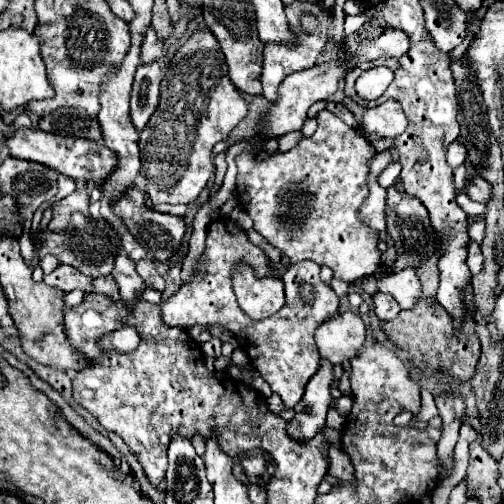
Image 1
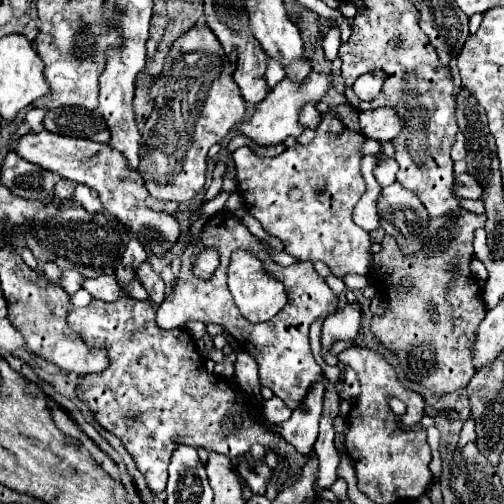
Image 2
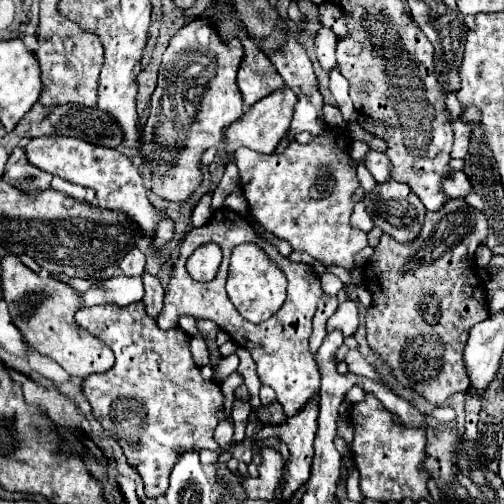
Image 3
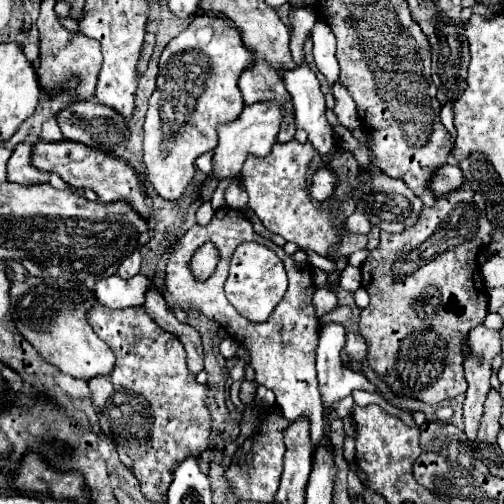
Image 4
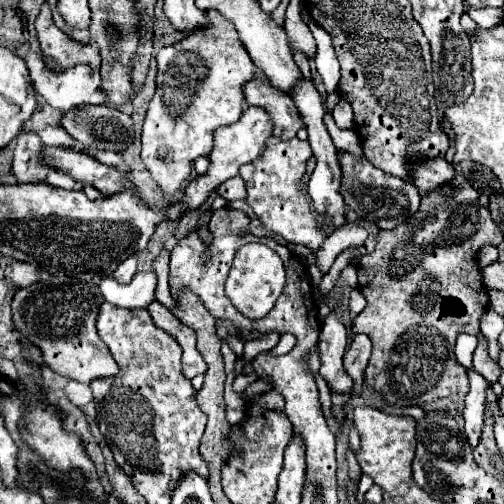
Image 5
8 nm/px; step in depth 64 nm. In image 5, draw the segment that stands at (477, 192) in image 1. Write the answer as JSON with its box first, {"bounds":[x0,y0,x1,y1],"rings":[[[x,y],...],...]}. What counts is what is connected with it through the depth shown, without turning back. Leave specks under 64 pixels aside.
{"bounds":[414,158,456,192],"rings":[[[444,158],[424,160],[414,166],[414,186],[422,192],[432,192],[438,186],[444,186],[452,176],[456,176],[456,170]]]}

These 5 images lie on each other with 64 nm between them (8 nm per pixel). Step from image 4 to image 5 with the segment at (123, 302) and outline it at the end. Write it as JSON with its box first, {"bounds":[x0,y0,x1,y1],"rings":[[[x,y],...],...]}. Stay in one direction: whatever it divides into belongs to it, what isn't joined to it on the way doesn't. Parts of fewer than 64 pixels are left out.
{"bounds":[100,272,156,308],"rings":[[[138,272],[130,284],[120,284],[118,280],[104,278],[100,282],[100,292],[106,302],[120,308],[146,308],[154,300],[156,274]]]}

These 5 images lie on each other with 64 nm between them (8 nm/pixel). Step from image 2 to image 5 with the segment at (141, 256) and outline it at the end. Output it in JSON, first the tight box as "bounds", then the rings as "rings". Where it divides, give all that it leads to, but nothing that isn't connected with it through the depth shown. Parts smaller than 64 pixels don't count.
{"bounds":[112,256,136,284],"rings":[[[130,256],[130,258],[126,258],[126,260],[114,270],[112,276],[114,276],[118,282],[128,284],[134,274],[136,274],[136,256]]]}

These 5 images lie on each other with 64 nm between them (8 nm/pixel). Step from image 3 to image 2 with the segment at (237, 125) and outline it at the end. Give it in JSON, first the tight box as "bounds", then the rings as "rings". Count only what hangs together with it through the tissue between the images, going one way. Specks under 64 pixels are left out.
{"bounds":[240,70,332,146],"rings":[[[312,70],[302,82],[292,80],[292,78],[284,78],[280,84],[276,84],[276,88],[258,104],[256,112],[252,118],[248,118],[242,126],[240,132],[252,140],[256,140],[262,146],[268,144],[280,144],[284,142],[288,136],[300,136],[302,134],[302,124],[298,120],[300,110],[310,104],[310,102],[318,102],[326,96],[326,92],[332,88],[332,74],[324,74],[324,72],[316,72]]]}

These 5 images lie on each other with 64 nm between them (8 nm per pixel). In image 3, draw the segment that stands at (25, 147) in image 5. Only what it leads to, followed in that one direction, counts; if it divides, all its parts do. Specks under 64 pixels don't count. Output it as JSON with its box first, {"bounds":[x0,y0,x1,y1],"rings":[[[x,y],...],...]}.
{"bounds":[2,148,52,192],"rings":[[[14,148],[6,162],[6,172],[2,176],[4,182],[20,188],[20,192],[42,192],[50,188],[52,174],[32,166],[22,148]]]}

